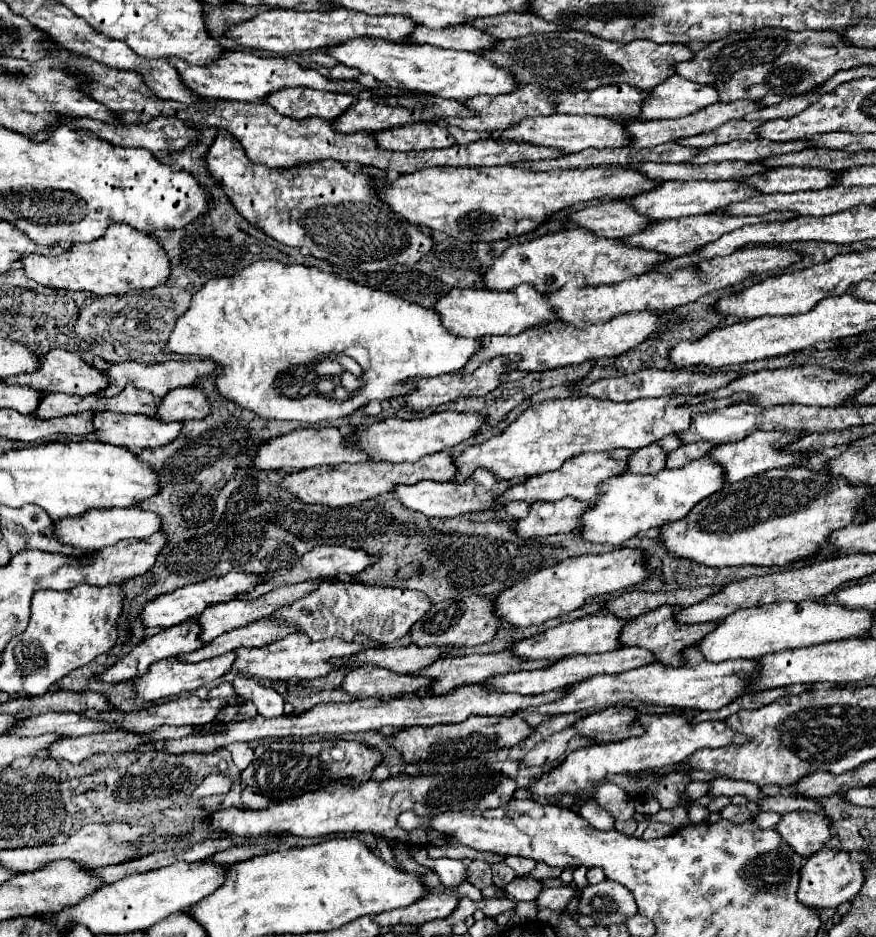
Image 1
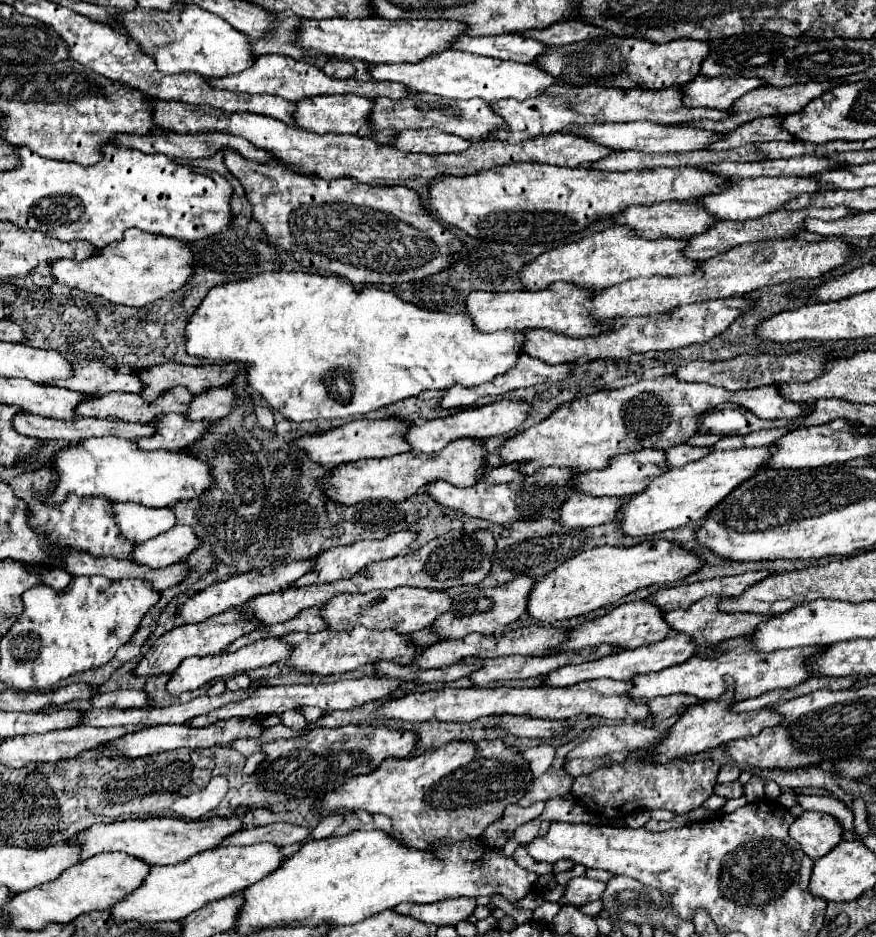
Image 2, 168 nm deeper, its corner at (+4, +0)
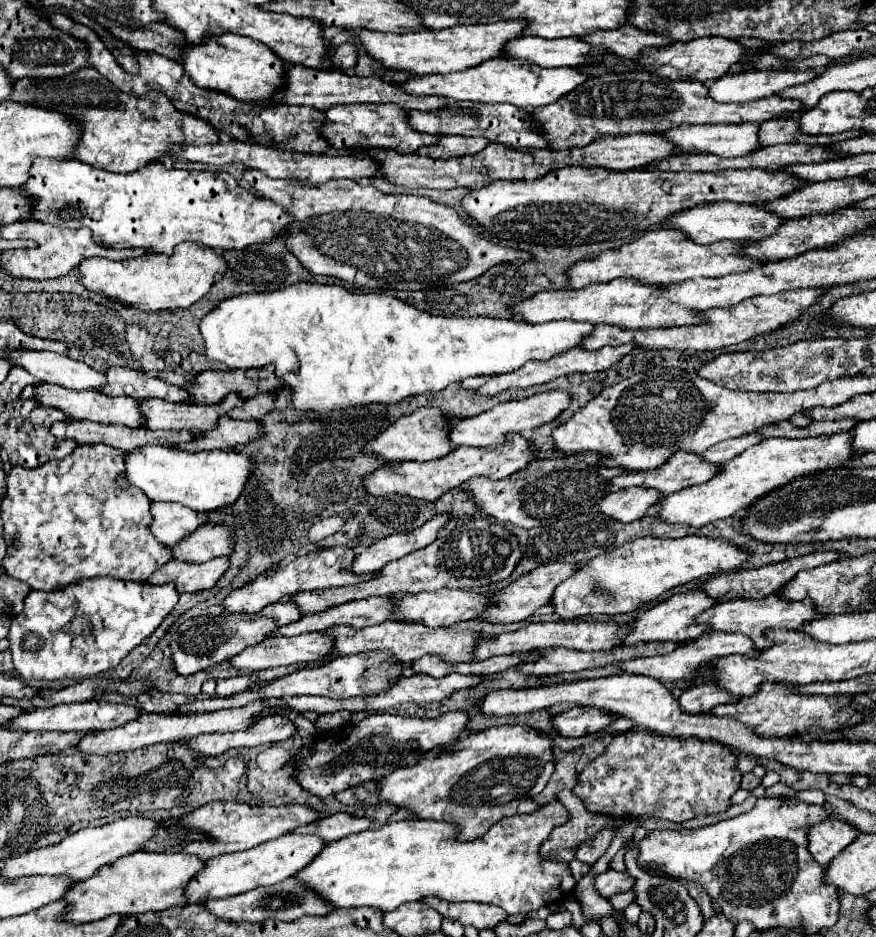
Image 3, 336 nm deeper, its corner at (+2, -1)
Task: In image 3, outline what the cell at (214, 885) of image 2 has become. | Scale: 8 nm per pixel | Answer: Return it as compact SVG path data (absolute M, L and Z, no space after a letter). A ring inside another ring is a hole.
M285 834L283 838L275 838L271 842L265 842L263 846L253 846L251 850L243 852L231 852L231 854L219 854L215 858L209 858L205 862L205 868L187 882L183 896L187 904L203 904L205 900L215 898L227 898L235 894L243 894L247 890L259 888L259 886L271 886L277 882L283 882L285 878L293 876L301 868L305 868L315 854L323 848L323 840L319 836L297 836L297 834Z

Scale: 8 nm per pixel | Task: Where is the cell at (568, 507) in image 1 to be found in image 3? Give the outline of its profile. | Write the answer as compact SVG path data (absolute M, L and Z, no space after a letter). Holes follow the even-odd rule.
M625 488L607 494L603 500L599 500L597 508L601 514L607 514L609 518L615 518L619 522L633 522L645 516L645 512L651 508L653 502L661 498L659 492L647 490L647 488Z

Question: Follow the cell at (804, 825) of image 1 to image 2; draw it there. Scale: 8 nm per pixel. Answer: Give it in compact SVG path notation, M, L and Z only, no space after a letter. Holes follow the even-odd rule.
M803 811L789 833L813 861L827 855L843 839L843 827L835 817L813 811Z

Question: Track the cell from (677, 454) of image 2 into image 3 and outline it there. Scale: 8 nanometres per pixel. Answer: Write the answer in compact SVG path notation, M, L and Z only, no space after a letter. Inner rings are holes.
M749 434L749 436L741 436L741 438L731 438L731 440L723 440L715 446L711 446L711 450L703 452L701 458L705 462L711 462L711 464L721 464L737 454L741 454L745 448L757 444L761 438L757 434Z

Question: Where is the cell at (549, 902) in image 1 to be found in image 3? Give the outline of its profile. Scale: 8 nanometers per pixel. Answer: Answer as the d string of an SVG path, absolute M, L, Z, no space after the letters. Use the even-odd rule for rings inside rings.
M607 870L605 874L595 876L595 890L603 898L609 898L617 892L627 892L627 890L631 890L631 886L633 886L633 878L627 872Z

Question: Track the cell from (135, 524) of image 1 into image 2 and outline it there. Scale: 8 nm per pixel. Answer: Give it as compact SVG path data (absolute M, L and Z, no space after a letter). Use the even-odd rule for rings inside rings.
M125 503L125 505L115 505L115 519L121 527L121 533L137 543L149 541L167 529L177 525L177 517L173 509L153 509L137 503Z

